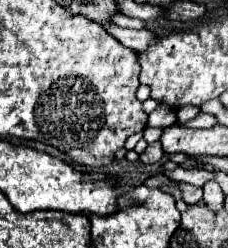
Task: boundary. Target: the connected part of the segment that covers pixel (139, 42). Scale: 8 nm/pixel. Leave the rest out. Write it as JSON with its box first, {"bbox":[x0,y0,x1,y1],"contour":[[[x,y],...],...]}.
{"bbox":[103,22,155,52],"contour":[[[113,22],[109,24],[103,24],[103,28],[107,30],[107,34],[111,34],[113,38],[117,38],[123,46],[139,52],[139,50],[145,50],[151,42],[155,42],[155,34],[149,32],[149,30],[129,30],[129,28],[119,28],[115,26]]]}

